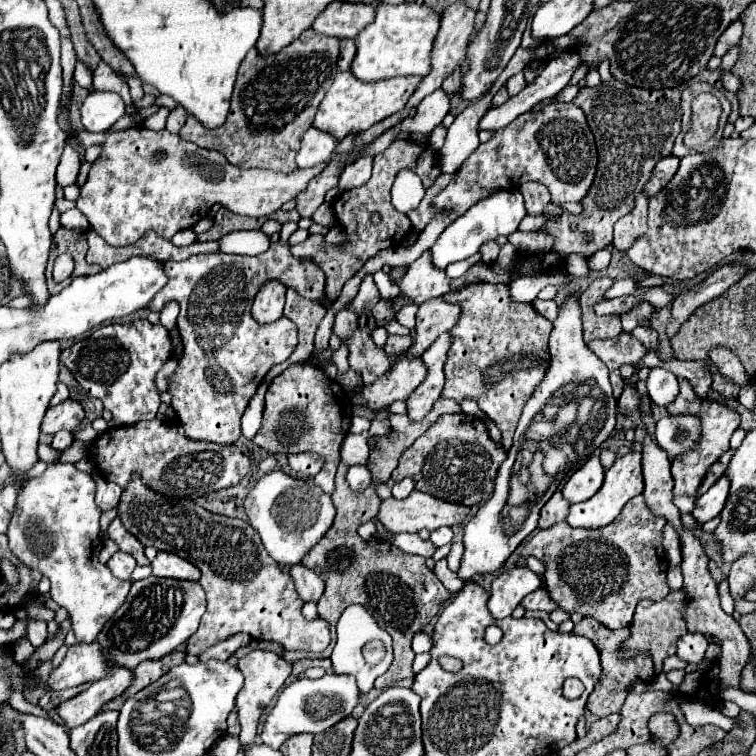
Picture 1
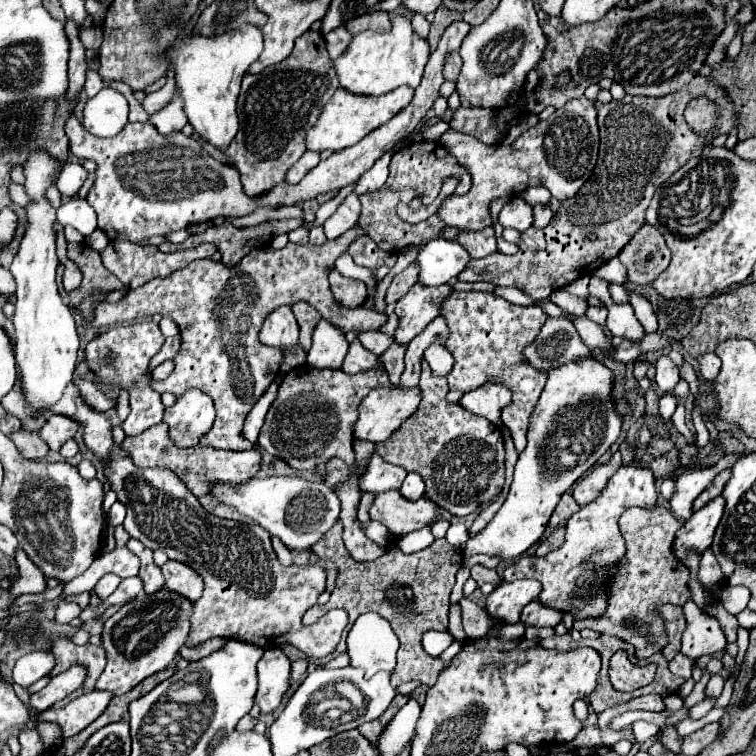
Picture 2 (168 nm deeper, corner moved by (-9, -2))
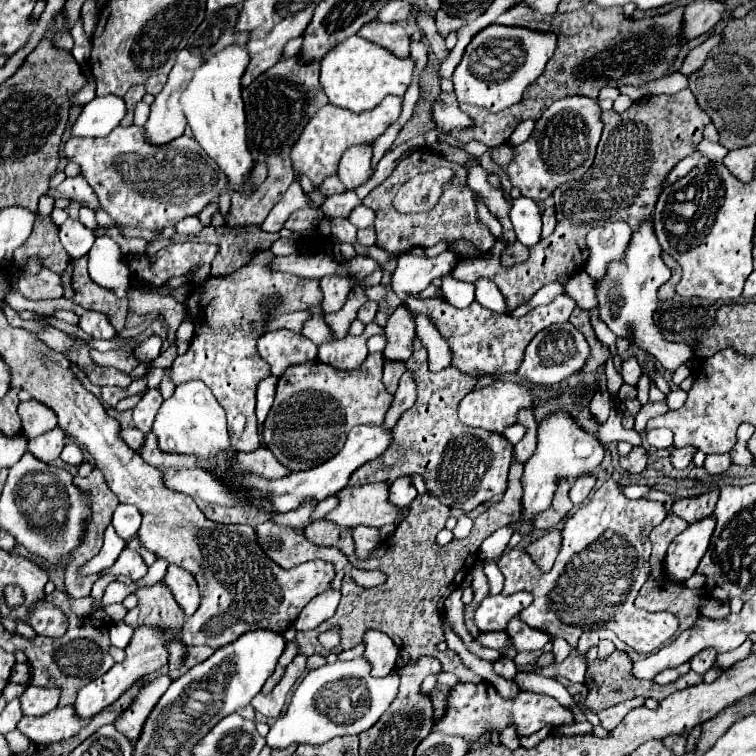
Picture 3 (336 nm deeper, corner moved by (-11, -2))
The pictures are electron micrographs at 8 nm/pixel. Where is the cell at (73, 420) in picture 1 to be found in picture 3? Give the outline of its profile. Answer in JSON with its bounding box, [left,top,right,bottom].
[28,427,66,463]

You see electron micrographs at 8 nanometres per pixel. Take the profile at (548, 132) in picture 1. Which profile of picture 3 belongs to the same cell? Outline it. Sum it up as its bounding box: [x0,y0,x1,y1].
[500,95,602,201]

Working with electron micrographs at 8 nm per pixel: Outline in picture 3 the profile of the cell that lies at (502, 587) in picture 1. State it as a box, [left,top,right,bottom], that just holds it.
[476,591,532,633]

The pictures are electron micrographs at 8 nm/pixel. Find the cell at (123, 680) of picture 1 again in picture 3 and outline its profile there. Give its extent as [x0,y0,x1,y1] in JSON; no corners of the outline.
[18,705,92,745]

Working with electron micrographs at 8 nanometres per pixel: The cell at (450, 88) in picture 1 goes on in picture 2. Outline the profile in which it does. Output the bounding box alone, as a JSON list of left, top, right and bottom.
[444,51,463,81]

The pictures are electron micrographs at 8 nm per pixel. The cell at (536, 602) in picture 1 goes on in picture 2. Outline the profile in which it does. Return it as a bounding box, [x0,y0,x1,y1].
[520,601,562,627]

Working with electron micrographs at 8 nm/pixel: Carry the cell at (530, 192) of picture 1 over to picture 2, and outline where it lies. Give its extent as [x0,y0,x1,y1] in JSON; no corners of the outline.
[534,205,554,229]

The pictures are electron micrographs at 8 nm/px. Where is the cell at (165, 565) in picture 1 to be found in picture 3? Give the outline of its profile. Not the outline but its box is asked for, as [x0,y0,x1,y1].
[164,565,200,617]

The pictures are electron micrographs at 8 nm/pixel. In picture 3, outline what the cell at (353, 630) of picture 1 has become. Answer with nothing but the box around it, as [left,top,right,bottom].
[362,629,400,677]

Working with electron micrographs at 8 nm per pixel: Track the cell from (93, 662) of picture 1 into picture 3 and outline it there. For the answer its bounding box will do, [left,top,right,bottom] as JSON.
[20,685,60,715]

